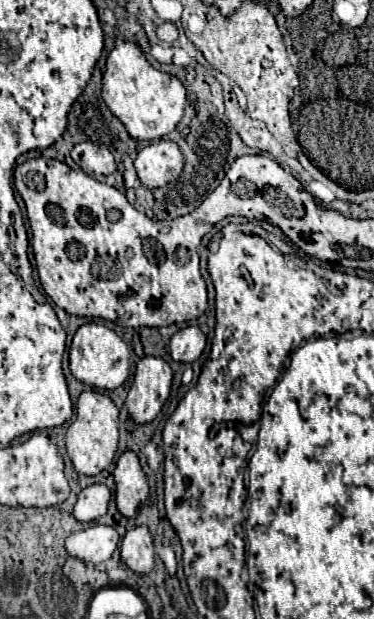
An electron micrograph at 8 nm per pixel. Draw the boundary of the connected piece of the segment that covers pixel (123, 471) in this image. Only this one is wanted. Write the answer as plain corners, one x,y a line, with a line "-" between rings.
127,451
119,457
115,471
115,501
117,501
117,511
131,519
137,515
139,507
145,503
149,497
149,485
147,477
139,465
139,457
133,451

